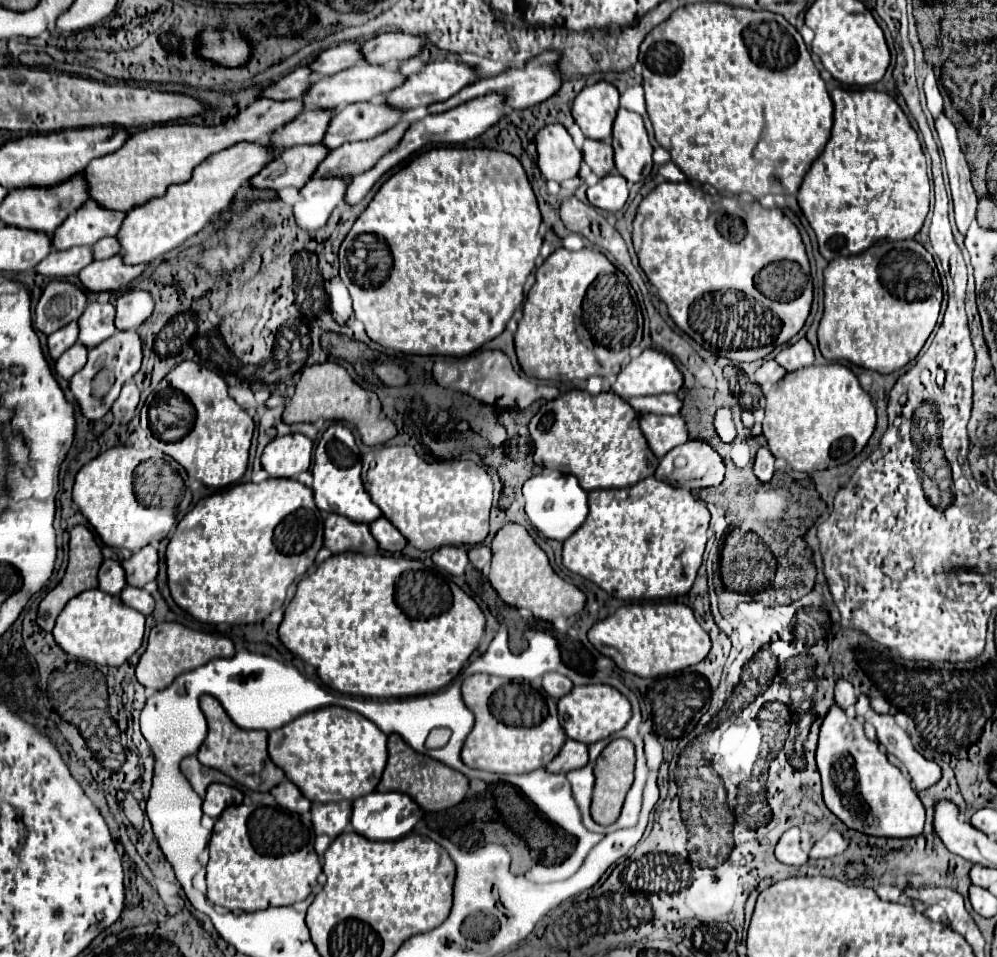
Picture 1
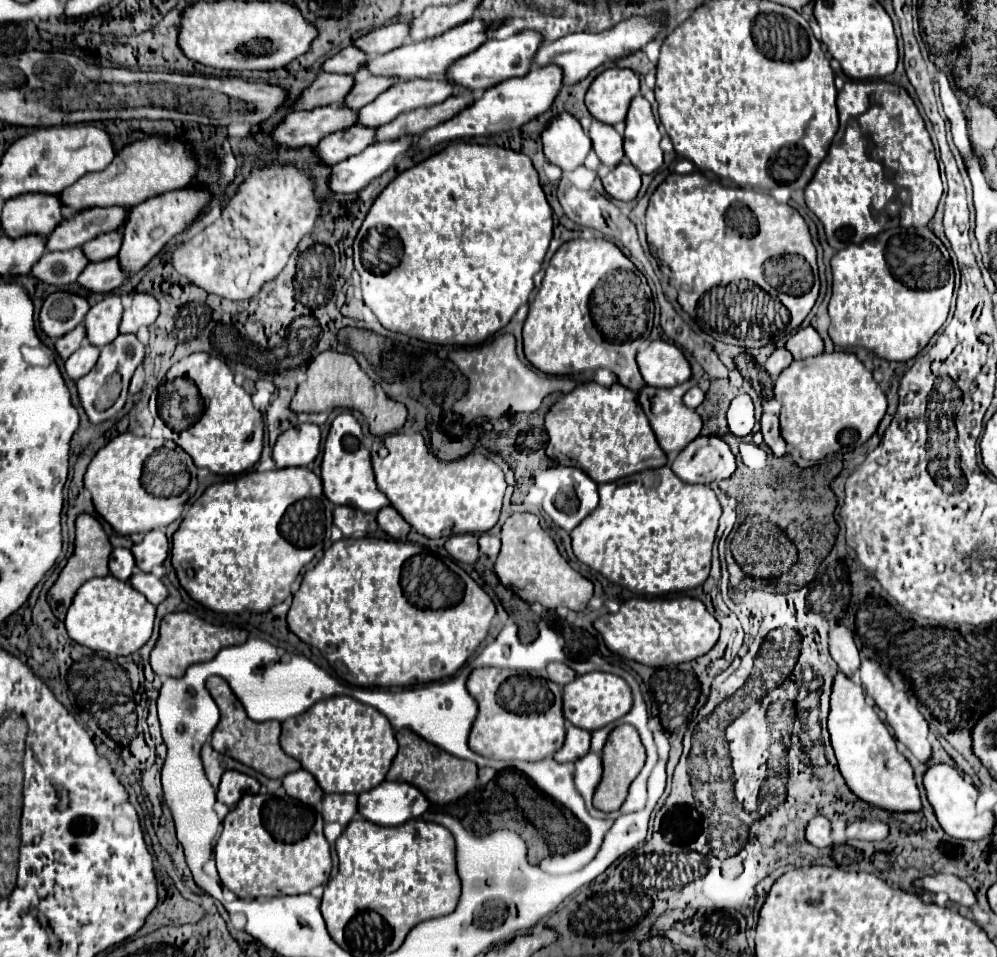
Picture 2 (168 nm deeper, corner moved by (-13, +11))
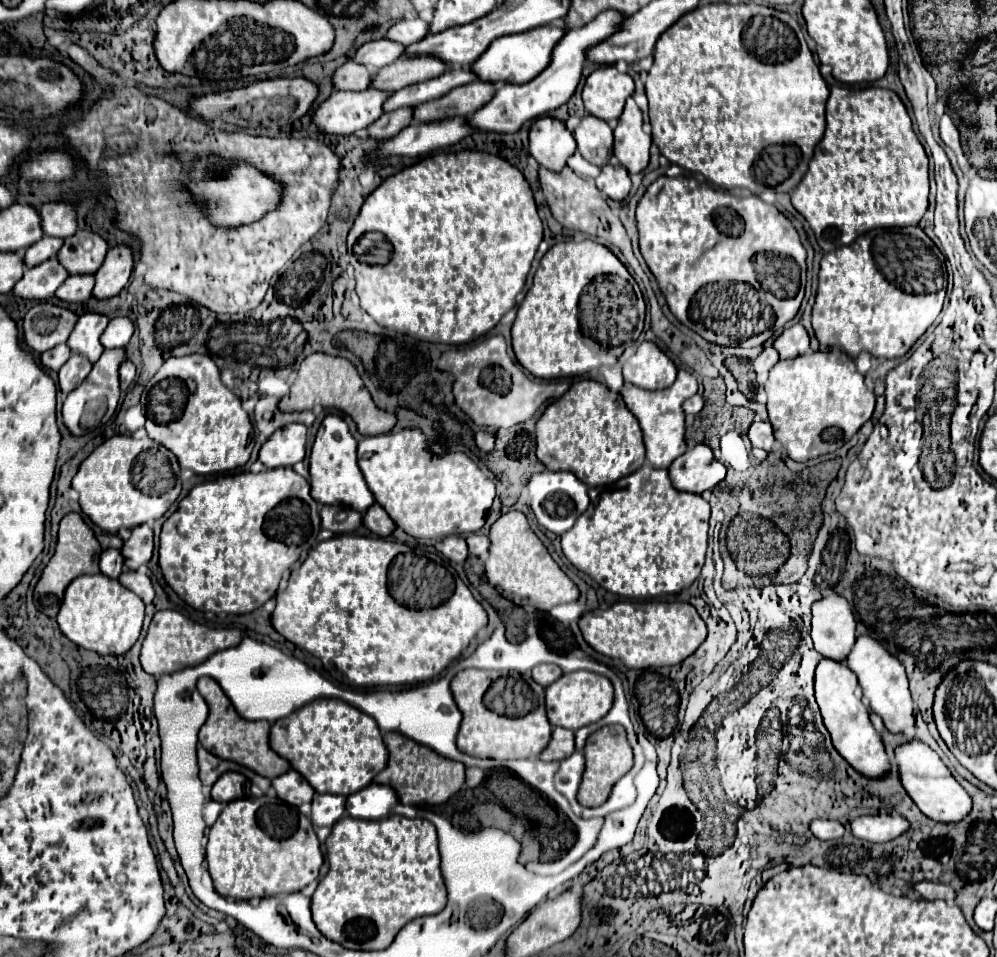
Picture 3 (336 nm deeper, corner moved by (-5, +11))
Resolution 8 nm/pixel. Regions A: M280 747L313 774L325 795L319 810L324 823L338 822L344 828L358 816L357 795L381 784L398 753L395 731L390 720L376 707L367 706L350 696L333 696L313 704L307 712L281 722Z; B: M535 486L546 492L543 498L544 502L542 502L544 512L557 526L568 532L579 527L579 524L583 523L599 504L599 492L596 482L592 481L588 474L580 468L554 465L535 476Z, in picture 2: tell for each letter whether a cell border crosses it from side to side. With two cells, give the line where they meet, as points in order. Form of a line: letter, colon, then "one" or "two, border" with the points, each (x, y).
A: two, border (325, 793), (336, 792), (356, 795)
B: one

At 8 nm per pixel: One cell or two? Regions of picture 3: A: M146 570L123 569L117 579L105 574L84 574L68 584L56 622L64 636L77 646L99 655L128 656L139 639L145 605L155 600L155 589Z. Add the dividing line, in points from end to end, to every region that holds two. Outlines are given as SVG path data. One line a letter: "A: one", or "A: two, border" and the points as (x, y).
A: two, border (117, 578), (129, 590), (133, 591), (144, 605)

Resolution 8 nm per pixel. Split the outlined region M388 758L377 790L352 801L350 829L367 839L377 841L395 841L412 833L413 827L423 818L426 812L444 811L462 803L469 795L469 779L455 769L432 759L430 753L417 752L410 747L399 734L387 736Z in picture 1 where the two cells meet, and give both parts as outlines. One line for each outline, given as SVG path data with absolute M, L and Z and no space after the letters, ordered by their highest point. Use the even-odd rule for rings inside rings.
M399 734L387 736L387 750L387 763L379 780L378 792L404 793L425 813L453 808L469 795L469 779L463 773L432 759L430 753L417 752Z
M374 790L371 794L352 801L350 829L355 830L356 833L367 839L395 841L395 839L400 839L412 833L413 827L423 818L424 814L425 812L419 808L419 804L404 793Z

